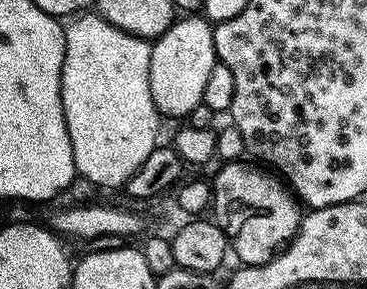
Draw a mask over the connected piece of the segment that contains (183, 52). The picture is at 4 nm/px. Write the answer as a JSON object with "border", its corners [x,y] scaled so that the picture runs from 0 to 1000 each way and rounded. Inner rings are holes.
{"border":[[[496,59],[474,76],[409,170],[409,318],[433,401],[515,405],[550,356],[556,294],[589,215],[583,93],[550,59]]]}

